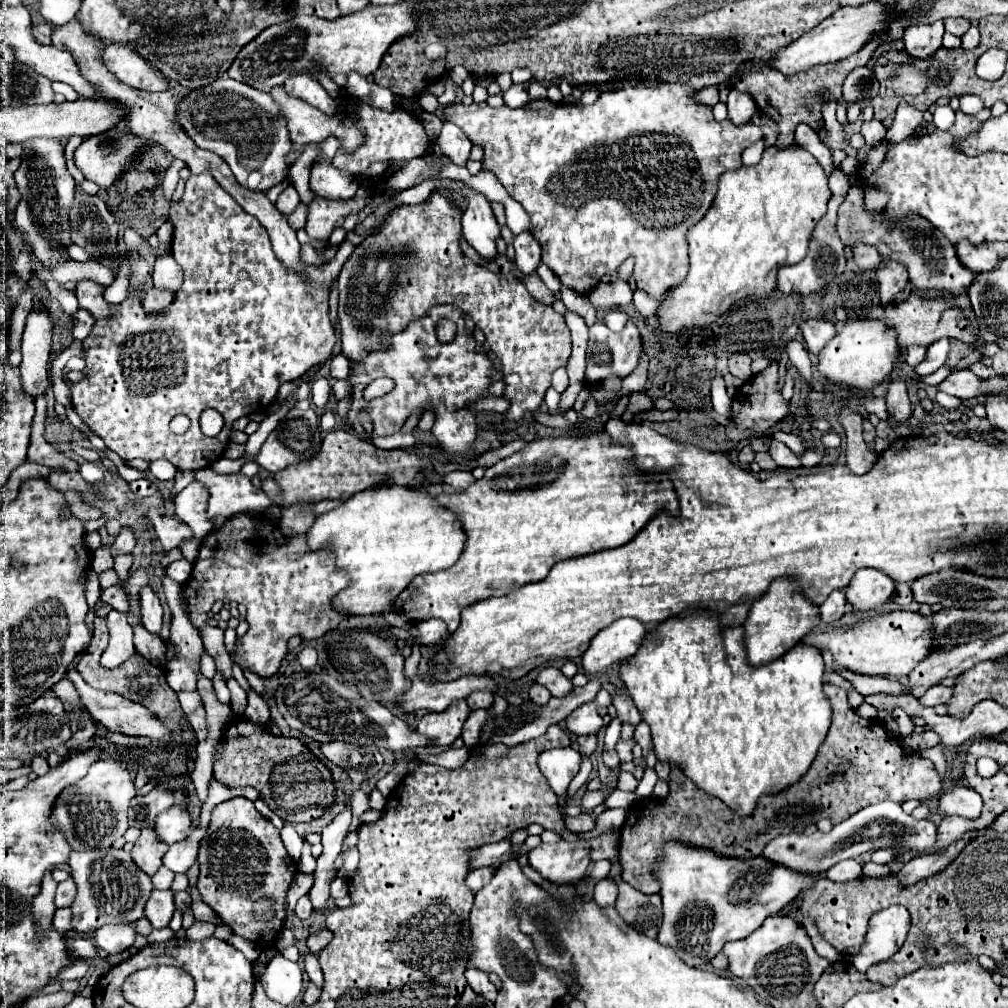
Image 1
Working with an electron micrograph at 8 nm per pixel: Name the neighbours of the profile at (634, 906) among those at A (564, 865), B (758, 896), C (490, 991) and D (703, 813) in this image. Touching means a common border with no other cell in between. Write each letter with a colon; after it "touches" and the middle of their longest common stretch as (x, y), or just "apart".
A: apart
B: touches (662, 915)
C: apart
D: touches (631, 885)

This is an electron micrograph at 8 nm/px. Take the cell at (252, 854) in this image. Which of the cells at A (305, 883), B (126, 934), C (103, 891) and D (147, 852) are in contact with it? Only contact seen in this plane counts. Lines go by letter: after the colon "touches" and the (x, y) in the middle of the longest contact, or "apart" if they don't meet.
A: touches (285, 900)
B: apart
C: apart
D: apart

